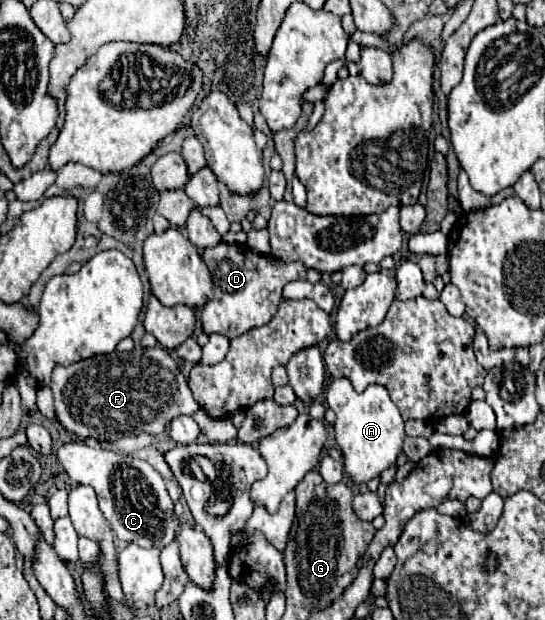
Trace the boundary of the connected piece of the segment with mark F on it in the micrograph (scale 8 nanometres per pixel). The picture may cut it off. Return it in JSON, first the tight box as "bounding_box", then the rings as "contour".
{"bounding_box":[51,345,201,443],"contour":[[[161,345],[155,347],[135,347],[133,351],[113,351],[105,355],[95,355],[89,359],[81,359],[67,367],[55,365],[51,375],[51,391],[55,417],[63,425],[65,431],[73,433],[77,439],[93,437],[97,441],[113,443],[123,435],[139,435],[145,431],[147,435],[159,435],[167,429],[167,425],[179,415],[193,415],[201,405],[193,399],[193,393],[187,385],[185,375],[179,371],[175,359]]]}

